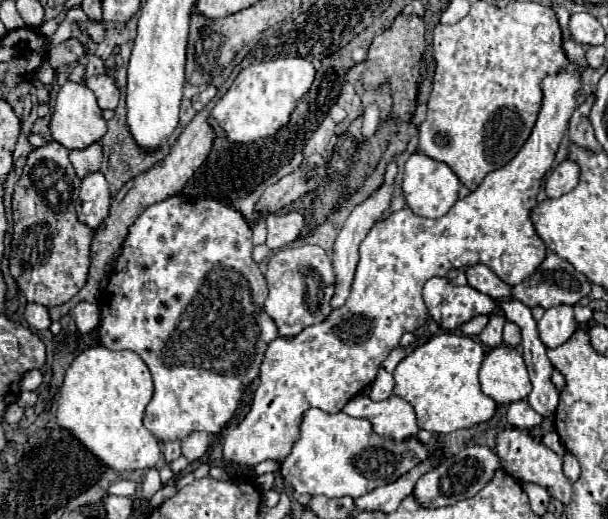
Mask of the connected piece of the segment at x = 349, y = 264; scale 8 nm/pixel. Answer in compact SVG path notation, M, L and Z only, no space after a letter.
M391 162L387 172L385 172L385 184L371 196L367 198L363 204L359 204L347 218L345 226L341 228L337 240L335 240L335 246L333 246L333 272L335 272L335 296L331 298L331 308L341 308L349 296L349 290L351 290L351 284L353 284L353 276L355 276L355 266L359 262L359 244L363 242L363 238L367 236L367 232L371 230L371 226L383 216L383 212L389 208L389 202L391 202L391 194L393 194L393 178L397 174L397 162Z

